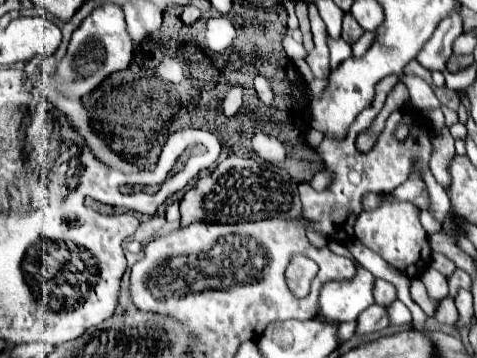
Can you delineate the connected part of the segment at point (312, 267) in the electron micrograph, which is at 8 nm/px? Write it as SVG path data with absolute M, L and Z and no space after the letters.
M296 254L296 256L290 260L290 264L288 264L288 268L286 268L286 282L288 282L288 288L290 288L290 292L294 294L294 298L304 298L304 296L308 296L308 292L310 292L310 282L314 280L316 270L318 270L316 262L312 262L312 260L306 258L306 256Z

